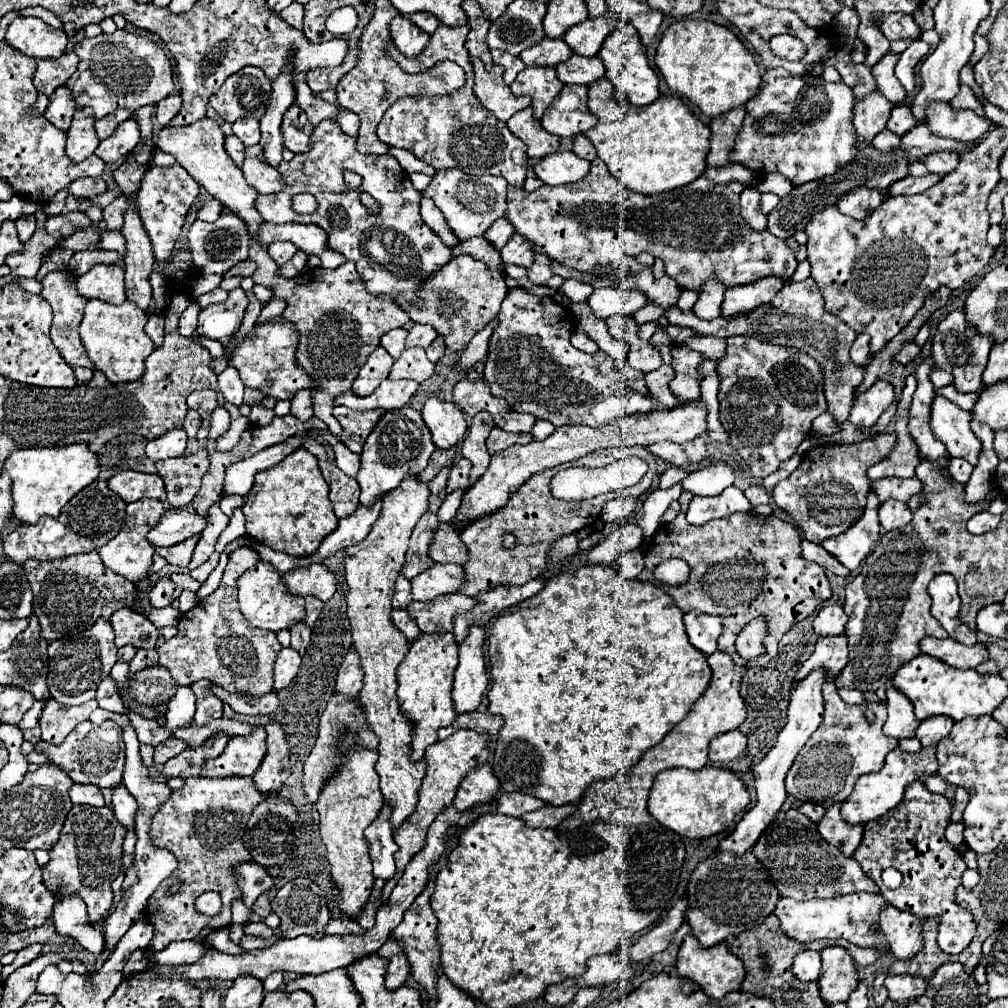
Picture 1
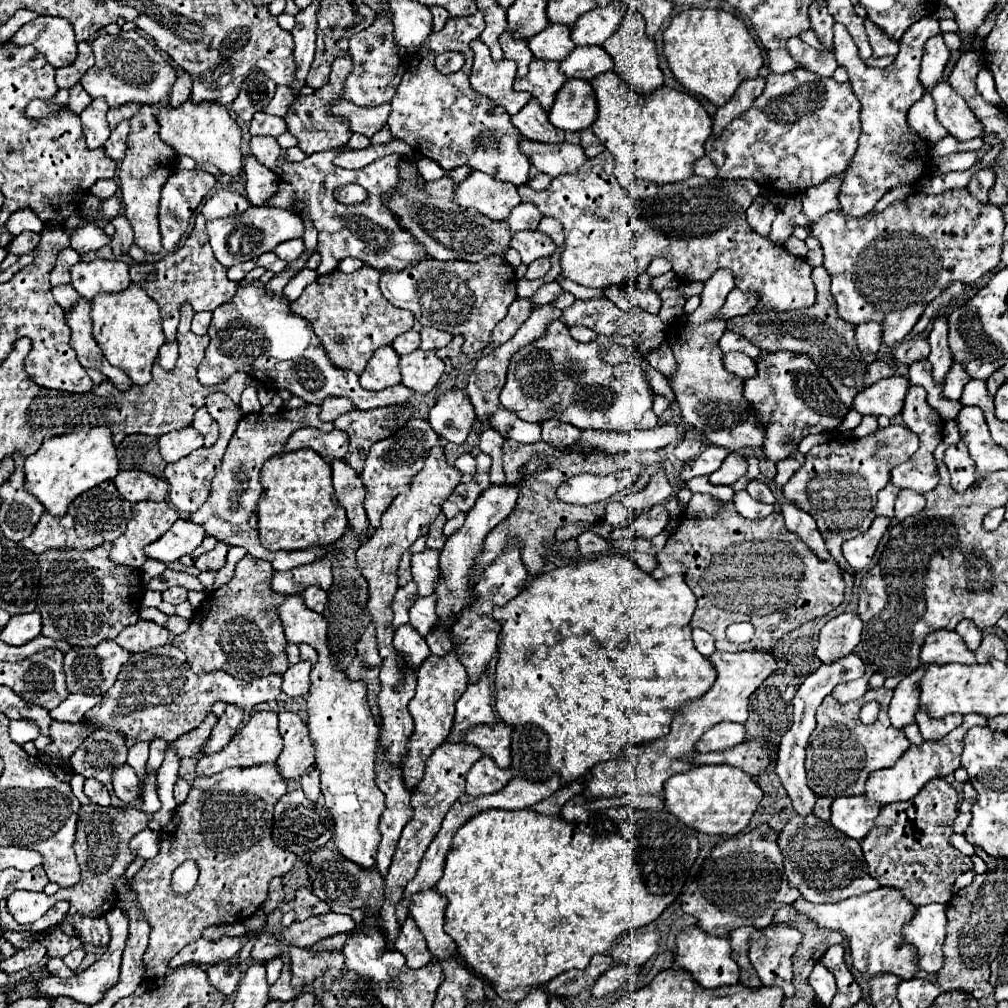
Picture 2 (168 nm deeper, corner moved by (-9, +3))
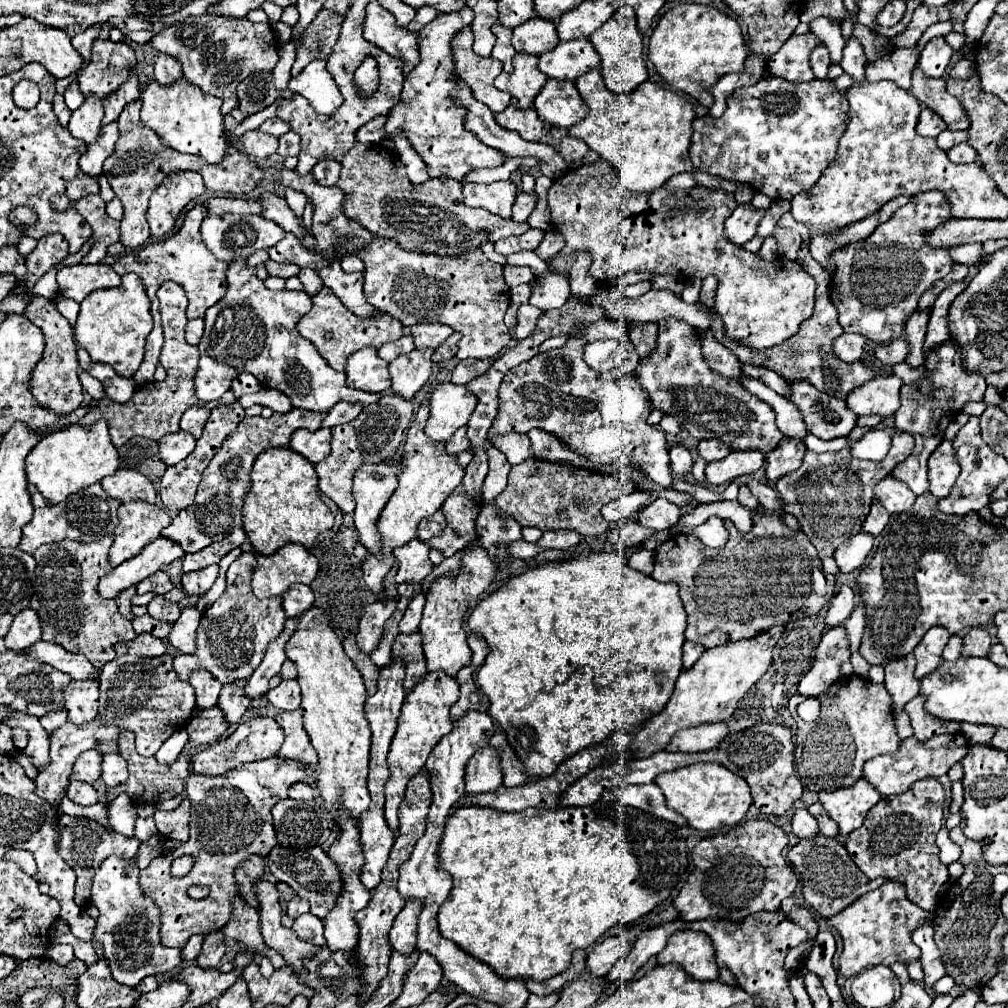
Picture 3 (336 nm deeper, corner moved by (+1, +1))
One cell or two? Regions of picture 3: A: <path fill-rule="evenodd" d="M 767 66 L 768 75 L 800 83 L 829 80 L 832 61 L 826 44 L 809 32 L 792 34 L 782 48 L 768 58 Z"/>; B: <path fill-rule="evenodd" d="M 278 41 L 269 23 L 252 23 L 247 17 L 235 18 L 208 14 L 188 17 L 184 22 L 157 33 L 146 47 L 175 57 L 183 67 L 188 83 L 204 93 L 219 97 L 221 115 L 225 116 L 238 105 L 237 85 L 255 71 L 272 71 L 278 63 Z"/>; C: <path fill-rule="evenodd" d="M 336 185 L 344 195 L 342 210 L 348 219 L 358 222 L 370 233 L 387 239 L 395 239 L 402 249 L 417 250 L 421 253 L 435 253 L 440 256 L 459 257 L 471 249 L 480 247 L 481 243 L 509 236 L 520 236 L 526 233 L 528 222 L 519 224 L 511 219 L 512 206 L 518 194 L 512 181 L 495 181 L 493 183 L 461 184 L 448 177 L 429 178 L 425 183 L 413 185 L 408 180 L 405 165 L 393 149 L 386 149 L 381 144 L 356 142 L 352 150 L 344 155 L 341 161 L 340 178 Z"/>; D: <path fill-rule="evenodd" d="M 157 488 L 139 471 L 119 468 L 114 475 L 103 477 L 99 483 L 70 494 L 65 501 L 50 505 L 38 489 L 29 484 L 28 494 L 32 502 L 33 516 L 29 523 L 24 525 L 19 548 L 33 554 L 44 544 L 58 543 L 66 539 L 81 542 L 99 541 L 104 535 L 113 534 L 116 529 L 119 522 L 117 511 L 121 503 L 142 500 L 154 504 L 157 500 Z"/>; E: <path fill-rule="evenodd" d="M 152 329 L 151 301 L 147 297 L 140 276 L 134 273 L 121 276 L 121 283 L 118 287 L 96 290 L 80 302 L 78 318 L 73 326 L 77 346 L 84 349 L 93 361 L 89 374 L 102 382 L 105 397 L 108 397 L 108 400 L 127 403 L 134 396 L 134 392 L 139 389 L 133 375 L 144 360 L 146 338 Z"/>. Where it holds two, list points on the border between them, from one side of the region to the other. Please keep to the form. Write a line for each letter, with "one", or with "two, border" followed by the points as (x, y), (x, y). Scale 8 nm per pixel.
A: two, border (822, 44), (819, 44), (810, 53), (810, 68), (815, 78)
B: one
C: two, border (463, 184), (462, 196), (466, 204), (485, 208), (504, 218), (510, 218)
D: two, border (99, 483), (111, 496), (121, 502)
E: two, border (93, 363), (107, 363), (121, 376), (132, 378)

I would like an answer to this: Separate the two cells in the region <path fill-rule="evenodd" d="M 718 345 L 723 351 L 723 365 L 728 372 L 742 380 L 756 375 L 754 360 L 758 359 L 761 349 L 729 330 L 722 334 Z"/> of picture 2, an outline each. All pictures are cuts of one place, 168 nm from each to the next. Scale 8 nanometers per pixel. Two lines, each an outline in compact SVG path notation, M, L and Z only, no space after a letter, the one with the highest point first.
M729 330L722 334L718 345L723 353L729 351L742 351L742 353L751 357L752 360L758 359L761 352L761 349L756 348L755 345L748 342L746 338L743 338L741 335Z
M742 351L723 353L723 365L728 372L738 375L742 380L756 375L754 360L742 353Z

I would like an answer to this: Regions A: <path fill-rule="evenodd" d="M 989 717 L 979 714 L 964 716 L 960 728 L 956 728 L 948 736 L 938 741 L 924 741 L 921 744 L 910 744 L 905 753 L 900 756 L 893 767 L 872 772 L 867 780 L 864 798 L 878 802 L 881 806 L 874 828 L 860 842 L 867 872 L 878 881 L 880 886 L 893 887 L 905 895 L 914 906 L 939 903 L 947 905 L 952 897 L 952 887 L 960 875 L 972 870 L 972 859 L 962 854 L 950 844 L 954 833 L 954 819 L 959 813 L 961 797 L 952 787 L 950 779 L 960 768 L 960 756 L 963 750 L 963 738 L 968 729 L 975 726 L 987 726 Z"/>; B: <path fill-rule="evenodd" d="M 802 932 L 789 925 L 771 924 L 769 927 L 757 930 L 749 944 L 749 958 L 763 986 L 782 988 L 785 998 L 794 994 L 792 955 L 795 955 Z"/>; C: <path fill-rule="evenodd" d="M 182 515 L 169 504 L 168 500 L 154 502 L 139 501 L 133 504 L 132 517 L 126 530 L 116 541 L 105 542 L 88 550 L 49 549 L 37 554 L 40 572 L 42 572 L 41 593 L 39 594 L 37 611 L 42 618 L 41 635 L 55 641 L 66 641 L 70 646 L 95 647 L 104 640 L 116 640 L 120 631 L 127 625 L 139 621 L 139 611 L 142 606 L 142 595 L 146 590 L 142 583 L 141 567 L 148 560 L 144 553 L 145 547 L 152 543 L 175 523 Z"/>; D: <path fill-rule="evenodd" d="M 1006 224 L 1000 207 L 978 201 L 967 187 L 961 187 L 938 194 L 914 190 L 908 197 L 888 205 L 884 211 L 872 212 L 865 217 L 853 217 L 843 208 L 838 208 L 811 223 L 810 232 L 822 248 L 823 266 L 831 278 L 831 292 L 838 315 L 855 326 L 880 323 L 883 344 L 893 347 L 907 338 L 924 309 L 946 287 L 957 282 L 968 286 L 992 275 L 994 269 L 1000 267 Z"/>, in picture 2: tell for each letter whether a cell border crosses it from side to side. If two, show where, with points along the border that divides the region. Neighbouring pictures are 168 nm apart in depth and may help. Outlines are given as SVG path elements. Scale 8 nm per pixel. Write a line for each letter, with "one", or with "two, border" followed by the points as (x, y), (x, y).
A: two, border (947, 779), (944, 777), (932, 778), (911, 798), (881, 806)
B: one
C: two, border (111, 542), (108, 555), (113, 562), (126, 564), (140, 570)
D: one

